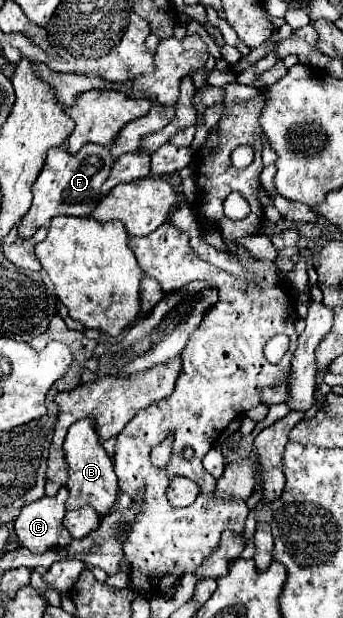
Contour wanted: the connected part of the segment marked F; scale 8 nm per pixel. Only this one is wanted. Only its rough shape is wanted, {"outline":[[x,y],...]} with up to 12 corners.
{"outline":[[109,147],[49,149],[21,219],[29,239],[57,215],[91,215],[115,159]]}

